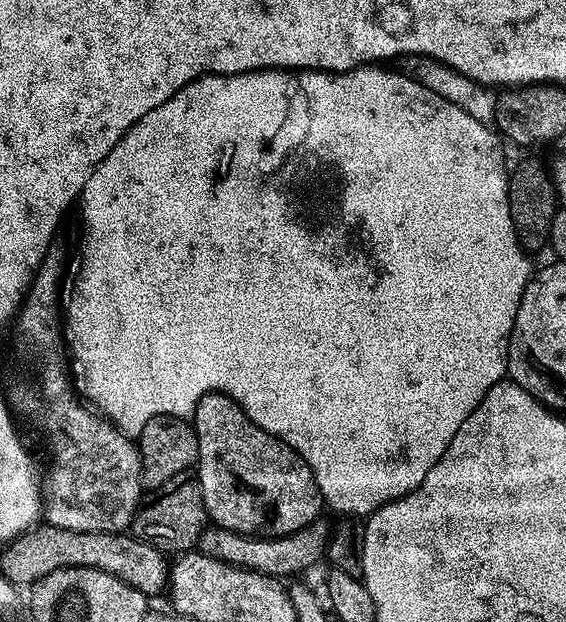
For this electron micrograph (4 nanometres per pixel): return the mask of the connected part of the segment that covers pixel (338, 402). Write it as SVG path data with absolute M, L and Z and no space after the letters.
M361 66L361 67L359 67L359 68L351 68L351 70L349 70L349 72L322 72L322 71L319 71L319 70L281 70L281 69L278 69L278 68L261 68L261 69L260 69L260 71L259 71L259 72L239 72L239 73L238 73L238 74L234 74L234 75L233 75L233 76L217 76L217 75L215 75L215 74L205 74L205 75L203 75L203 76L200 76L200 77L199 77L199 78L197 78L197 79L196 79L196 80L191 80L191 81L190 81L190 82L189 82L189 83L188 83L188 84L187 84L187 85L186 85L186 86L182 86L182 90L178 90L178 91L177 91L177 92L176 92L176 93L175 93L175 94L174 94L174 95L172 95L172 96L171 96L171 97L170 97L170 99L168 99L168 100L167 100L167 101L166 101L166 102L162 102L162 106L158 106L158 107L157 107L157 108L155 108L155 109L154 109L154 110L150 110L150 114L146 114L146 115L145 115L145 116L144 116L144 117L142 117L142 118L141 118L141 120L139 120L139 122L137 122L137 124L136 124L136 125L134 125L134 127L132 127L132 129L130 129L130 131L128 131L128 132L127 132L127 133L126 133L126 134L125 134L125 135L124 135L124 137L122 137L122 138L121 138L121 140L120 140L120 141L118 141L118 142L117 142L117 144L116 144L116 145L115 145L115 146L114 146L114 150L110 150L110 154L106 154L106 158L102 158L102 162L101 162L101 163L100 163L100 164L98 164L98 165L97 165L97 166L96 166L96 168L95 168L95 170L94 170L94 171L93 171L93 172L92 172L92 173L91 173L91 174L90 174L90 178L89 178L89 179L88 179L88 181L87 181L87 182L86 182L86 186L85 186L85 187L84 187L84 190L83 190L83 193L82 193L82 204L83 204L83 200L84 200L84 265L82 265L82 266L81 266L81 268L80 268L80 277L78 277L78 278L77 278L77 280L76 280L76 296L72 296L72 297L70 297L70 298L69 298L69 300L68 300L68 304L67 304L67 300L66 300L66 348L67 348L67 351L68 351L68 348L69 348L69 350L70 350L70 351L72 351L72 352L76 352L76 372L77 372L77 374L78 374L78 375L80 375L80 380L81 380L81 382L82 382L82 383L84 383L84 392L85 392L85 393L84 393L84 392L83 392L83 395L84 395L84 396L85 396L85 397L87 397L87 396L86 396L86 395L88 395L88 396L89 396L89 398L90 398L90 399L92 399L92 400L93 400L93 402L94 402L94 403L96 403L96 404L97 404L97 406L98 406L98 407L100 407L100 408L101 408L101 410L102 410L102 411L104 411L104 412L105 412L105 414L106 414L106 415L108 415L108 416L105 416L105 417L108 417L108 418L109 418L109 419L110 419L110 420L111 420L111 421L112 421L112 422L113 422L113 423L114 423L114 424L116 424L116 426L117 426L117 427L118 427L118 428L119 428L119 429L120 429L120 431L122 431L122 432L126 432L126 433L129 433L129 434L139 434L139 432L140 432L140 431L141 431L141 430L142 430L142 426L146 426L146 422L150 422L150 418L154 418L154 417L155 417L155 416L183 416L183 417L185 417L185 418L188 418L188 417L191 417L191 416L192 416L192 415L193 415L193 413L195 413L195 411L196 411L196 407L197 407L197 406L198 406L198 402L199 402L199 401L200 401L200 400L201 400L201 399L202 399L202 398L203 398L203 397L204 397L204 396L205 396L205 395L206 395L206 393L208 393L208 392L222 392L222 393L224 393L224 395L225 395L225 396L229 396L229 398L231 398L231 399L232 399L232 401L234 401L234 402L235 402L235 403L236 403L236 404L238 404L238 405L239 405L239 406L240 406L240 408L241 408L241 410L243 410L243 411L244 411L244 412L245 412L245 414L247 414L247 415L248 415L248 416L249 416L249 418L251 418L251 420L253 420L253 422L254 422L254 423L256 423L256 424L257 424L257 426L259 426L259 427L260 427L260 428L261 428L261 429L262 429L262 430L266 430L266 431L267 431L267 432L268 432L268 433L269 433L269 434L271 434L271 436L276 436L276 437L277 437L277 438L279 438L279 440L281 440L281 441L282 441L282 442L286 442L286 446L290 446L290 447L291 447L291 448L293 448L293 449L294 449L294 450L295 450L295 452L297 452L297 454L299 454L299 455L300 455L300 457L301 457L301 458L303 458L303 460L304 460L304 461L306 461L306 463L307 463L307 464L309 464L309 466L311 466L311 468L312 468L312 472L313 472L313 474L315 474L315 475L316 475L316 481L317 481L317 482L318 482L318 490L319 490L319 491L320 491L320 499L321 499L321 501L323 501L323 503L324 503L324 504L325 504L325 505L327 505L327 507L328 507L328 504L329 504L329 506L330 506L330 507L332 507L332 508L333 508L333 510L334 510L334 511L336 511L336 512L345 512L345 514L346 514L346 515L348 515L348 516L361 516L361 518L367 518L367 517L369 517L369 516L371 516L371 515L372 515L372 513L374 513L374 512L377 512L377 510L379 510L379 508L381 508L381 507L382 507L382 506L383 506L383 504L389 504L389 503L390 503L390 502L391 502L391 501L392 501L392 500L397 500L397 499L398 499L398 498L402 498L402 497L403 497L403 496L405 496L405 495L406 495L406 494L410 494L410 493L411 493L411 492L413 492L413 491L414 491L414 490L415 490L415 489L416 489L416 487L418 487L418 485L419 485L419 484L420 484L420 483L421 483L421 482L422 482L422 478L426 478L426 474L430 474L430 470L431 470L431 469L432 469L432 467L433 467L433 466L435 466L435 465L436 465L436 463L437 463L437 462L438 462L438 458L442 458L442 454L446 454L446 446L450 446L450 442L451 442L451 441L452 441L452 439L453 439L453 438L454 438L454 434L458 434L458 426L462 426L462 422L466 422L466 418L467 418L467 417L468 417L468 415L469 415L469 414L470 414L470 413L472 413L472 411L473 411L473 410L474 410L474 409L475 409L475 408L476 408L476 407L477 407L477 406L478 406L478 405L480 405L480 403L481 403L481 402L482 402L482 398L486 398L486 394L487 394L487 393L488 393L488 392L489 392L489 390L490 390L490 389L492 389L492 387L493 387L493 386L494 386L494 385L495 385L495 384L496 384L496 383L497 383L497 382L499 382L499 380L502 380L502 379L505 379L505 376L506 376L506 369L507 369L507 367L508 367L508 339L509 339L509 338L510 338L510 334L511 334L511 333L512 333L512 327L513 327L513 326L514 326L514 318L515 318L515 317L516 317L516 315L517 315L517 314L518 314L518 306L519 306L519 305L520 305L520 303L521 303L521 302L522 302L522 294L523 294L523 293L524 293L524 291L525 291L525 290L526 290L526 286L527 286L527 285L528 285L528 282L529 282L529 280L531 280L531 279L532 279L532 277L533 277L533 275L534 275L534 267L533 267L533 268L532 268L532 264L531 264L531 262L530 262L530 261L528 261L528 259L530 259L530 256L529 256L529 253L528 253L528 252L527 252L527 251L525 251L525 249L523 249L523 248L521 248L521 246L520 246L520 242L519 242L519 239L518 239L518 237L517 237L517 234L516 234L516 227L514 227L514 226L513 226L513 225L512 225L512 215L510 215L510 214L509 214L509 213L508 213L508 173L509 173L509 169L508 169L508 168L507 168L507 167L505 167L505 168L504 168L504 152L503 152L503 150L502 150L502 149L500 149L500 144L501 144L501 145L502 145L502 140L501 140L501 137L500 137L500 136L499 136L499 135L497 135L497 133L496 133L496 132L495 132L495 131L493 131L493 129L492 129L492 128L491 128L491 127L489 127L489 125L486 125L486 124L483 124L483 123L482 123L482 122L478 122L478 119L477 119L477 118L472 118L472 117L471 117L471 116L470 116L470 114L468 114L468 113L467 113L467 112L466 112L466 111L464 111L464 110L463 110L463 109L462 109L462 108L460 108L460 107L459 107L459 106L458 106L458 105L455 105L455 104L454 104L454 102L450 102L450 101L447 101L447 100L446 100L446 98L442 98L442 97L439 97L439 96L438 96L438 94L436 94L436 93L435 93L435 92L434 92L434 90L430 90L430 89L428 89L428 88L425 88L425 87L424 87L424 85L423 85L423 84L422 84L422 83L421 83L421 82L420 82L420 80L419 80L419 79L416 79L416 78L413 78L413 80L411 80L411 78L410 78L410 77L408 77L408 76L403 76L403 74L402 74L402 73L400 73L400 72L387 72L387 70L386 70L386 69L384 69L384 68L387 68L387 67L384 67L384 66Z

